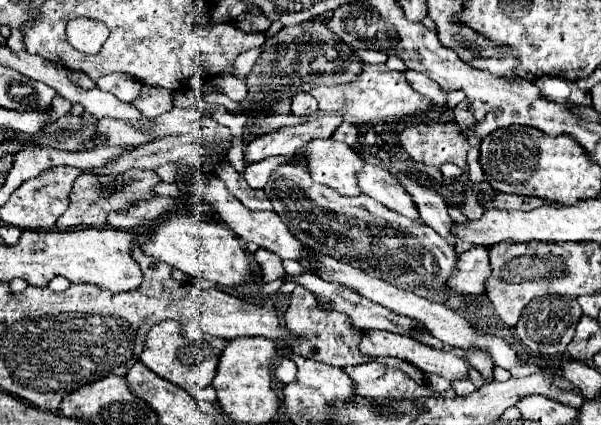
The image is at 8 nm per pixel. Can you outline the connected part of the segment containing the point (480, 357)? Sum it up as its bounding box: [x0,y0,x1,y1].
[466,348,494,382]

